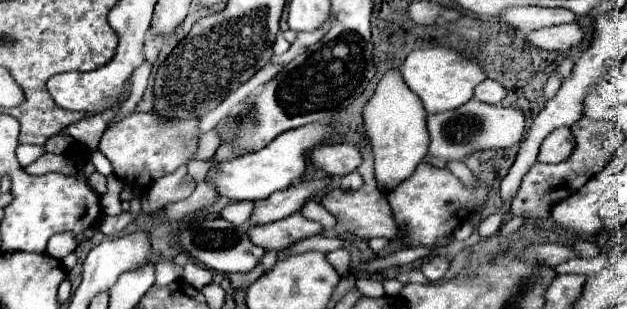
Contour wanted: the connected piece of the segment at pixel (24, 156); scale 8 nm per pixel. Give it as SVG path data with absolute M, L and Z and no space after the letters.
M18 145L18 163L22 167L30 165L34 159L38 159L42 153L46 153L46 149L42 145Z

